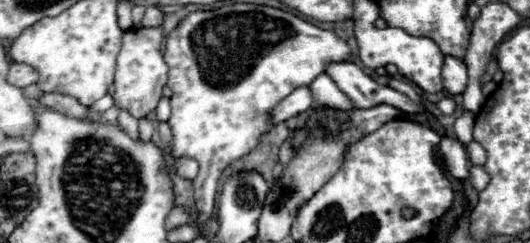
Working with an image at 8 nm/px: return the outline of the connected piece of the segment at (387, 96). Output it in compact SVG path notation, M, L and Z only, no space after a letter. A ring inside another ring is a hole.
M330 62L326 66L326 74L338 84L342 92L356 104L356 108L372 108L378 104L390 104L394 108L404 110L406 114L424 114L428 112L424 104L410 100L406 94L392 90L390 86L378 84L372 76L368 76L362 68L352 62Z

